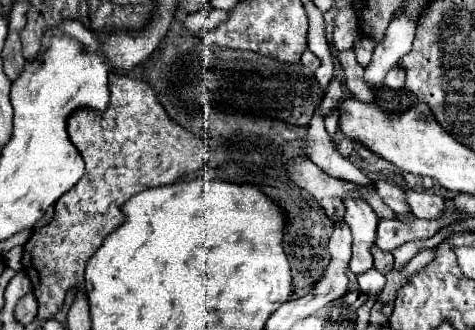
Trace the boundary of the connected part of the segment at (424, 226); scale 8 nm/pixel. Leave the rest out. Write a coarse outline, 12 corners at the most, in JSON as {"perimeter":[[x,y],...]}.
{"perimeter":[[452,204],[440,220],[380,220],[376,246],[394,250],[456,222]]}

